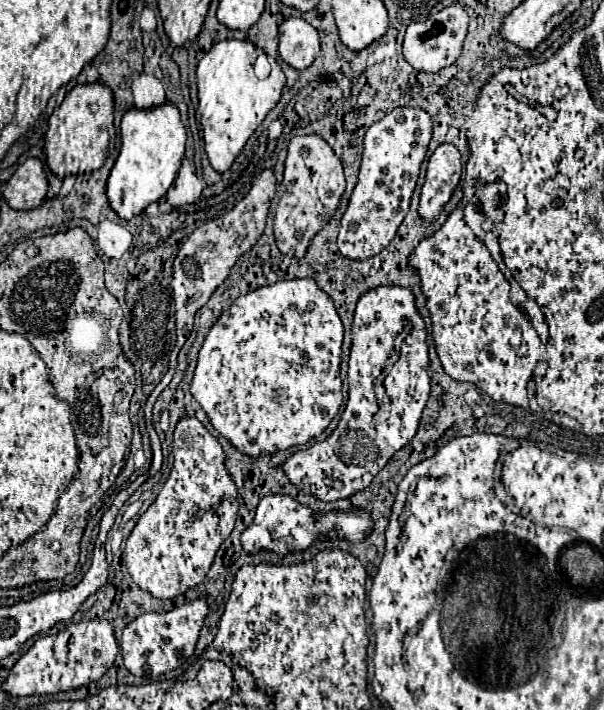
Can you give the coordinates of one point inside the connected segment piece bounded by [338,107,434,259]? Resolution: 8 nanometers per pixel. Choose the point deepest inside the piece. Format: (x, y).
(394, 147)

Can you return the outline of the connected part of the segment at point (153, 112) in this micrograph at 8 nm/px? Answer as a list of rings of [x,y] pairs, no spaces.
[[[164,103],[150,109],[128,109],[120,123],[120,155],[108,177],[108,199],[120,219],[132,219],[142,213],[150,203],[162,199],[172,187],[186,145],[186,127],[180,119],[180,111],[172,103]]]

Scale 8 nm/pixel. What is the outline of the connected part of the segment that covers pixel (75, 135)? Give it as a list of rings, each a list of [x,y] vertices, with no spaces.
[[[102,83],[76,85],[48,119],[48,131],[44,135],[44,153],[50,171],[64,179],[70,175],[84,175],[100,169],[108,157],[108,131],[114,131],[114,97]]]

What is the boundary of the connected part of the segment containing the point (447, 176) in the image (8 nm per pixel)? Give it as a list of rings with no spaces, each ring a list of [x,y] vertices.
[[[442,143],[428,161],[426,181],[422,187],[422,197],[418,207],[420,217],[434,221],[440,215],[442,207],[446,205],[454,187],[460,181],[460,173],[462,173],[462,163],[456,145]]]

